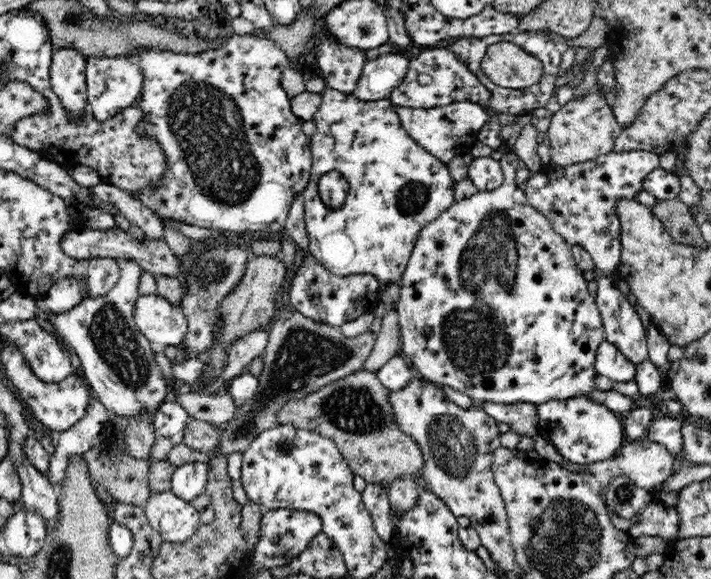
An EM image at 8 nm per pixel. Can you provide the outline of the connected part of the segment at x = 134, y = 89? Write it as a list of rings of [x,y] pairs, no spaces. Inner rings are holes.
[[[124,56],[116,58],[87,58],[86,62],[87,104],[98,121],[107,120],[128,106],[135,106],[142,92],[144,75],[142,68]]]

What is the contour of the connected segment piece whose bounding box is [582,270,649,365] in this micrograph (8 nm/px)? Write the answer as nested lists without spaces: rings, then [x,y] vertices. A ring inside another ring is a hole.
[[[583,270],[582,273],[584,279],[587,281],[597,281],[598,288],[595,301],[602,317],[605,340],[618,347],[618,350],[630,360],[630,362],[636,365],[644,362],[646,358],[649,358],[647,331],[644,329],[642,321],[640,321],[640,316],[636,312],[636,309],[634,309],[634,306],[616,286],[616,279],[608,278],[593,270]]]

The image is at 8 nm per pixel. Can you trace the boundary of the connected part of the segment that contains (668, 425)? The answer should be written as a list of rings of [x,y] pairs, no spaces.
[[[672,415],[654,419],[643,440],[664,445],[676,458],[676,455],[682,454],[682,442],[684,442],[682,423],[682,420]]]

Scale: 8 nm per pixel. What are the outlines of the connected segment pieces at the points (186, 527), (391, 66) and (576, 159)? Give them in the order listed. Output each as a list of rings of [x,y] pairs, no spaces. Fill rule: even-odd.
[[[171,490],[152,493],[143,506],[148,522],[168,543],[187,542],[202,525],[192,503],[178,498]]]
[[[402,52],[377,54],[376,58],[368,59],[364,64],[357,87],[352,94],[365,101],[386,99],[403,81],[408,68],[409,60]]]
[[[596,84],[590,94],[584,98],[572,98],[551,115],[547,130],[551,164],[567,167],[608,154],[613,151],[615,140],[621,132],[622,127],[616,120],[613,108]]]

